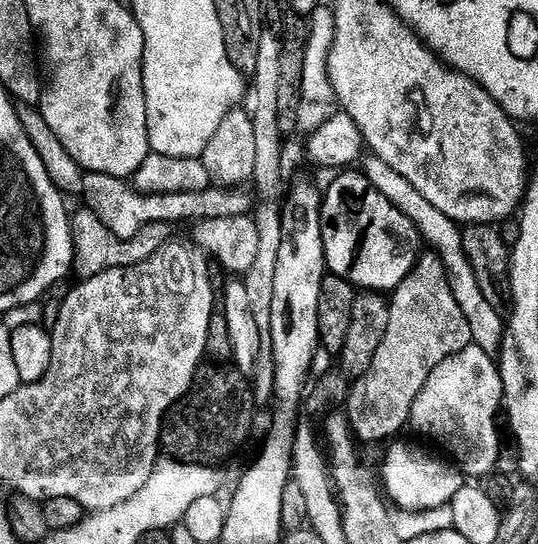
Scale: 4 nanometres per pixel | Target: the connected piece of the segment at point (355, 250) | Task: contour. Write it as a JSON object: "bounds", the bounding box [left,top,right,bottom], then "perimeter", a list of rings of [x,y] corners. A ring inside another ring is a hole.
{"bounds":[319,171,421,295],"perimeter":[[[343,171],[322,194],[319,206],[321,239],[327,268],[359,291],[384,295],[396,289],[415,267],[421,256],[419,228],[414,225],[361,172]]]}

